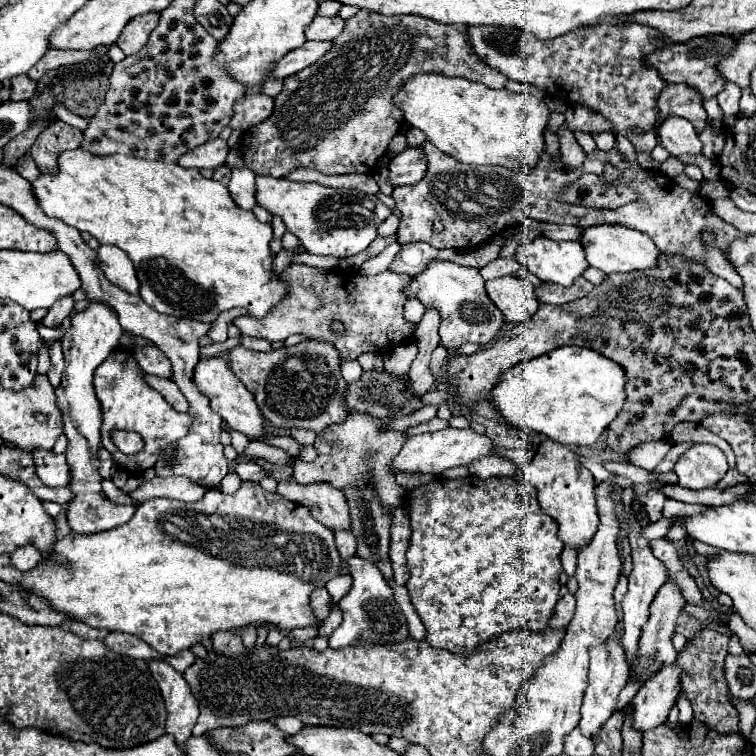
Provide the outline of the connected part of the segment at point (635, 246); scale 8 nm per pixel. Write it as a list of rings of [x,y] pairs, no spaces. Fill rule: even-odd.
[[[600,224],[600,226],[582,228],[580,244],[584,246],[588,264],[594,266],[594,268],[600,268],[606,274],[654,268],[656,256],[660,254],[656,244],[646,234],[632,230],[632,228],[626,228],[626,226],[618,226],[618,224]]]

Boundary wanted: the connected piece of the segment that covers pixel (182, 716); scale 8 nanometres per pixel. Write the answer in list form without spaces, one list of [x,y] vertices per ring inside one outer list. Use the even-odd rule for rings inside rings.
[[[150,660],[148,666],[166,700],[166,708],[168,708],[166,734],[172,734],[176,738],[176,744],[184,748],[184,742],[190,738],[198,718],[198,704],[184,676],[178,670],[174,670],[168,662]]]

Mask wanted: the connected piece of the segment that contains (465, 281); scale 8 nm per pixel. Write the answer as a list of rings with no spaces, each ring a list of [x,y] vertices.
[[[430,260],[426,270],[416,274],[404,288],[406,298],[420,300],[426,308],[434,308],[440,314],[440,342],[452,350],[464,342],[488,344],[504,324],[502,312],[490,302],[484,290],[484,278],[476,268],[458,266],[448,260]]]

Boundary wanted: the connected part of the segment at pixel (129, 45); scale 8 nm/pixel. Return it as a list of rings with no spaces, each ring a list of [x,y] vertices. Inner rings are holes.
[[[148,12],[148,14],[132,18],[124,26],[124,32],[120,34],[116,44],[120,44],[120,48],[124,50],[126,56],[132,56],[132,54],[140,52],[140,48],[148,42],[150,32],[158,26],[158,18],[160,18],[158,12]]]

